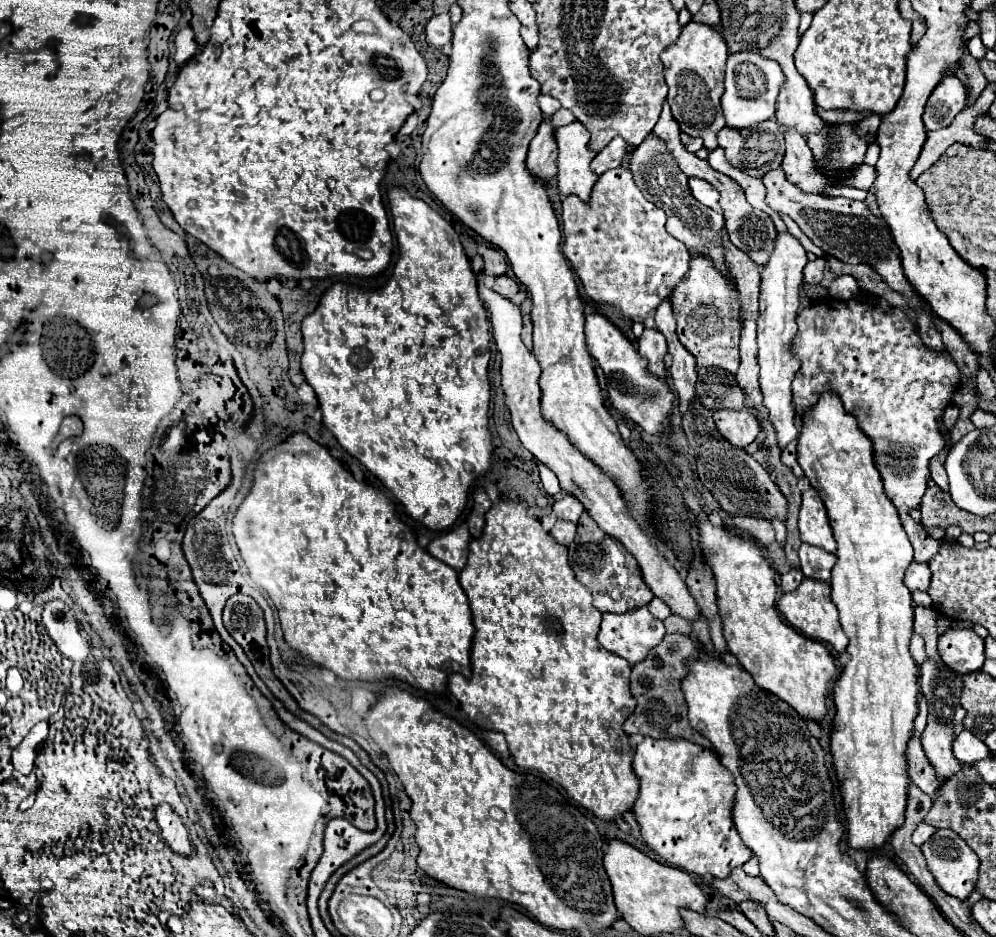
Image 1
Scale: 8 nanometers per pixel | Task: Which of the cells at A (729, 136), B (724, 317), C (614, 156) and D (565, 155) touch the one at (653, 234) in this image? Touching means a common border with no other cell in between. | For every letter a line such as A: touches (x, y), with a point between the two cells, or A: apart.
A: apart
B: touches (683, 278)
C: touches (608, 170)
D: touches (579, 196)

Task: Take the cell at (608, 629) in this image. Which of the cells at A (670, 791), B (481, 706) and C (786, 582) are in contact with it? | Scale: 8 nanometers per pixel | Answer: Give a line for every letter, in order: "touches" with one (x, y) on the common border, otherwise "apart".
A: apart
B: touches (606, 648)
C: apart

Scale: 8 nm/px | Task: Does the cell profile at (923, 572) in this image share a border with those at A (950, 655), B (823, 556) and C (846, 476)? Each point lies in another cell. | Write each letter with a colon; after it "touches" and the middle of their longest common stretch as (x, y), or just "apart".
A: apart
B: apart
C: touches (903, 578)

